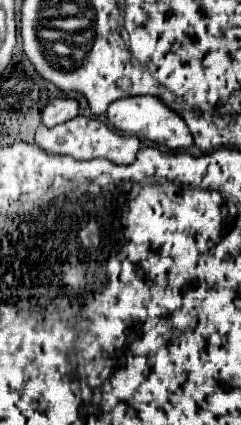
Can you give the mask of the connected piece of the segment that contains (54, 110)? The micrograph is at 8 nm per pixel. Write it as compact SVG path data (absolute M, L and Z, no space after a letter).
M59 96L59 98L53 98L45 110L43 110L43 124L47 128L51 126L57 126L57 124L63 124L71 118L75 118L79 114L79 102L75 98L69 98L69 96Z

